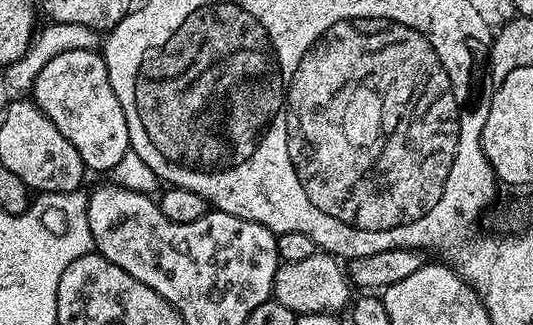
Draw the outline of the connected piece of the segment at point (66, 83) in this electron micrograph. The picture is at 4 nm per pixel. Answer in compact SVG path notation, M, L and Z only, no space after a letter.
M67 50L66 53L57 54L35 78L31 99L43 110L43 114L47 114L47 118L51 118L51 122L55 122L59 134L63 134L63 138L67 138L67 142L79 150L79 158L83 158L90 173L112 173L113 168L119 166L119 158L131 150L127 118L123 114L123 106L119 106L119 98L115 98L115 90L111 90L111 78L107 74L105 57L100 51Z

